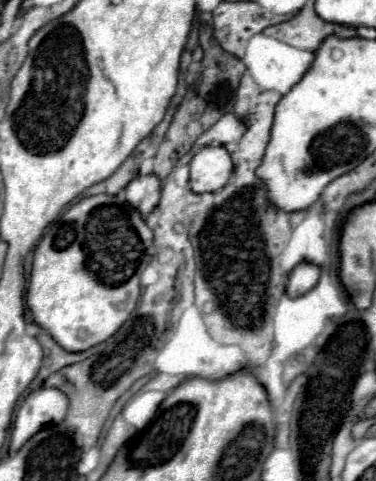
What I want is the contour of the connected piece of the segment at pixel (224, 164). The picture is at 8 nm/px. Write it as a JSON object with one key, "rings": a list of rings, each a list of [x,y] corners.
{"rings":[[[208,145],[200,149],[190,161],[190,189],[194,193],[208,193],[222,189],[232,173],[232,159],[226,147]]]}

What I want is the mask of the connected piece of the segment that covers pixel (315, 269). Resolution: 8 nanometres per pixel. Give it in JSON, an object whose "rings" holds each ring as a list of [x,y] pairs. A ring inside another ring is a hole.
{"rings":[[[300,263],[296,265],[296,269],[290,273],[288,285],[286,285],[286,295],[288,297],[300,297],[304,293],[308,293],[320,277],[320,267],[312,265],[312,263]]]}

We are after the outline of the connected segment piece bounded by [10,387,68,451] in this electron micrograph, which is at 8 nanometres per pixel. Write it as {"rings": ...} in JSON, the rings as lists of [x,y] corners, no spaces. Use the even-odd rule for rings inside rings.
{"rings":[[[40,387],[32,391],[16,411],[10,451],[20,449],[32,433],[38,433],[44,425],[56,425],[66,417],[68,399],[56,387]]]}

